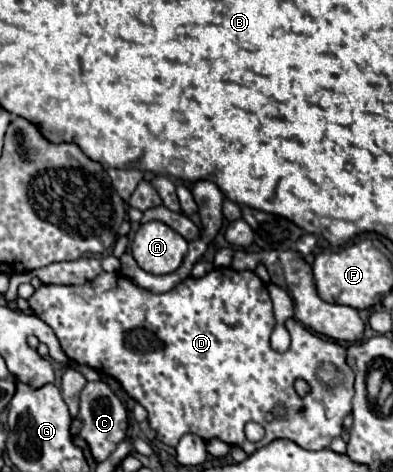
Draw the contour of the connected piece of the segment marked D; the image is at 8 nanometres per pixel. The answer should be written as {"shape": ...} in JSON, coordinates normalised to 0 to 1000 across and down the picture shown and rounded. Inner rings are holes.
{"shape":[[[547,568],[547,572],[527,576],[517,589],[491,589],[491,585],[486,585],[486,589],[476,589],[471,597],[455,597],[455,606],[445,606],[440,614],[415,619],[415,623],[379,619],[379,614],[349,606],[344,597],[333,597],[328,589],[303,585],[303,581],[308,581],[308,576],[257,576],[247,589],[226,593],[226,597],[206,602],[206,606],[115,606],[115,602],[109,602],[104,610],[89,614],[89,623],[84,623],[69,640],[74,640],[74,653],[79,653],[109,682],[120,682],[120,686],[140,699],[140,708],[145,708],[145,716],[150,716],[150,725],[155,725],[155,737],[160,737],[160,746],[170,750],[170,758],[176,758],[181,767],[191,767],[191,771],[221,771],[221,775],[232,775],[232,780],[247,784],[247,788],[262,784],[267,797],[282,797],[282,801],[293,801],[298,809],[308,809],[313,826],[318,826],[338,847],[349,847],[349,852],[379,873],[379,886],[374,886],[374,890],[379,890],[379,903],[394,911],[399,932],[410,932],[410,936],[425,941],[425,945],[445,945],[466,919],[491,915],[491,919],[501,919],[501,924],[511,924],[511,928],[522,928],[522,932],[557,928],[557,932],[567,932],[567,936],[578,936],[578,941],[588,941],[588,945],[613,945],[628,962],[639,962],[644,953],[654,953],[654,949],[664,949],[664,945],[674,945],[674,941],[684,941],[684,936],[695,936],[695,932],[705,932],[705,928],[746,932],[746,936],[756,936],[756,941],[761,941],[766,949],[776,949],[776,953],[822,953],[822,949],[832,949],[832,945],[842,941],[847,928],[868,924],[873,886],[893,873],[893,847],[898,847],[898,835],[903,835],[898,822],[893,822],[898,784],[893,784],[893,780],[883,775],[883,767],[878,767],[878,733],[863,729],[863,725],[852,725],[852,720],[817,716],[817,712],[796,708],[791,699],[781,699],[761,678],[735,674],[735,678],[730,678],[730,699],[735,699],[735,708],[740,708],[740,737],[735,737],[730,746],[720,746],[720,750],[700,746],[700,742],[684,733],[684,712],[690,712],[695,691],[700,691],[695,648],[690,648],[690,631],[684,631],[679,606],[659,593],[659,585],[654,585],[649,576],[639,576],[639,572],[608,572],[608,576],[603,576],[603,572],[593,572],[593,568]],[[827,767],[837,767],[837,771],[847,771],[847,775],[858,775],[858,780],[873,780],[873,797],[878,797],[878,801],[873,801],[868,814],[858,814],[858,818],[832,818],[832,814],[822,814],[822,809],[807,801],[807,788],[812,788],[812,780],[817,780]],[[751,801],[771,801],[771,805],[786,809],[791,831],[786,831],[776,843],[766,843],[766,839],[751,835],[751,822],[746,822]],[[700,856],[720,856],[720,860],[730,864],[730,881],[725,881],[720,890],[690,886],[690,898],[679,894],[679,903],[674,903],[674,877],[684,881],[684,877],[690,877],[690,864],[695,864]],[[634,890],[644,890],[644,894],[674,903],[674,924],[669,924],[669,932],[659,932],[659,936],[634,936],[634,932],[623,928],[618,907],[623,907],[623,898],[628,898]]]}

